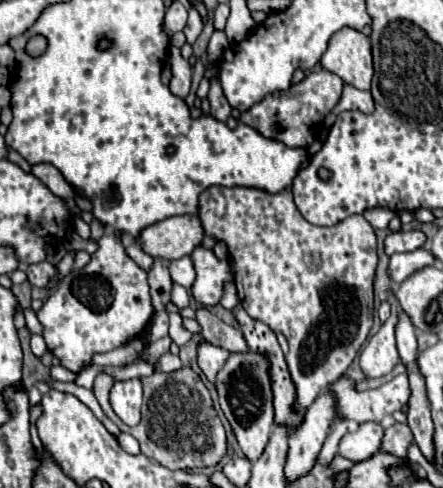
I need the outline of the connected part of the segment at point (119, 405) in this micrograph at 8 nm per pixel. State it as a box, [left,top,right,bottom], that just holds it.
[110,380,142,426]

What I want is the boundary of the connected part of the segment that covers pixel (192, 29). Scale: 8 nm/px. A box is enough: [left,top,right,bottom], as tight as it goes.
[184,6,202,44]

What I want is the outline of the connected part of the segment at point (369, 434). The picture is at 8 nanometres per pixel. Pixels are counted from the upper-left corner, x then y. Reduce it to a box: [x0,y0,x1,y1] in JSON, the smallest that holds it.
[340,422,384,462]

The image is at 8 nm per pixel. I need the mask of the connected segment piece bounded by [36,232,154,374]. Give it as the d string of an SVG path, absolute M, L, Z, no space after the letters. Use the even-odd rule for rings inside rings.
M108 232L98 240L98 250L90 262L62 276L54 294L36 314L52 356L70 372L80 374L90 366L94 354L116 350L134 340L134 334L144 334L154 316L154 306L146 272L128 258L120 236Z

